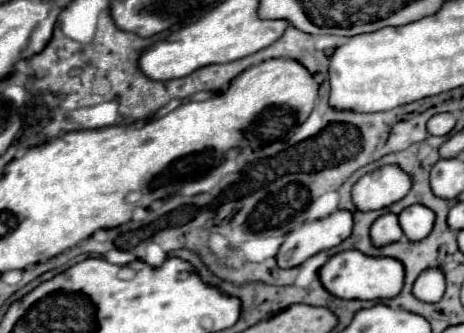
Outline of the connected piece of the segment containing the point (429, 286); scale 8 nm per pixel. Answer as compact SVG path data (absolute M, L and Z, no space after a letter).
M425 270L413 284L413 294L421 302L439 302L445 292L445 278L441 270Z

